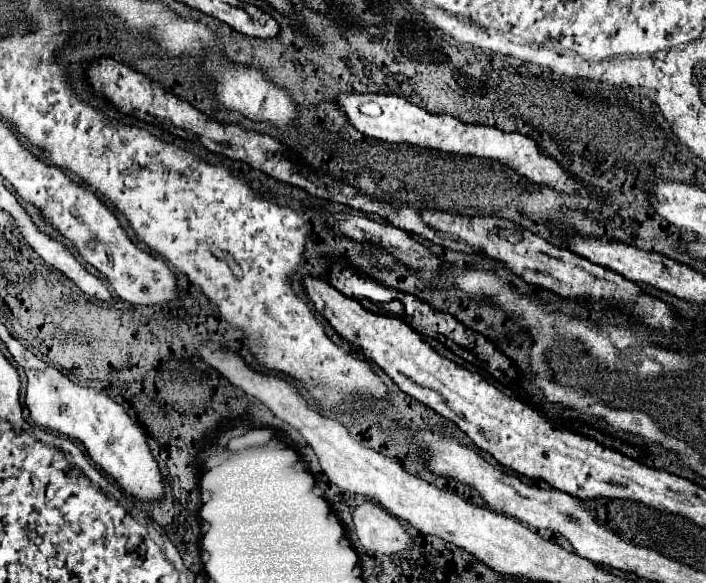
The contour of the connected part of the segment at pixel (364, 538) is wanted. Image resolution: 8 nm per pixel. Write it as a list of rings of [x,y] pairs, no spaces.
[[[360,504],[352,512],[352,518],[362,546],[370,552],[390,554],[392,548],[392,554],[396,554],[414,542],[414,536],[410,536],[398,518],[388,514],[382,506]]]

